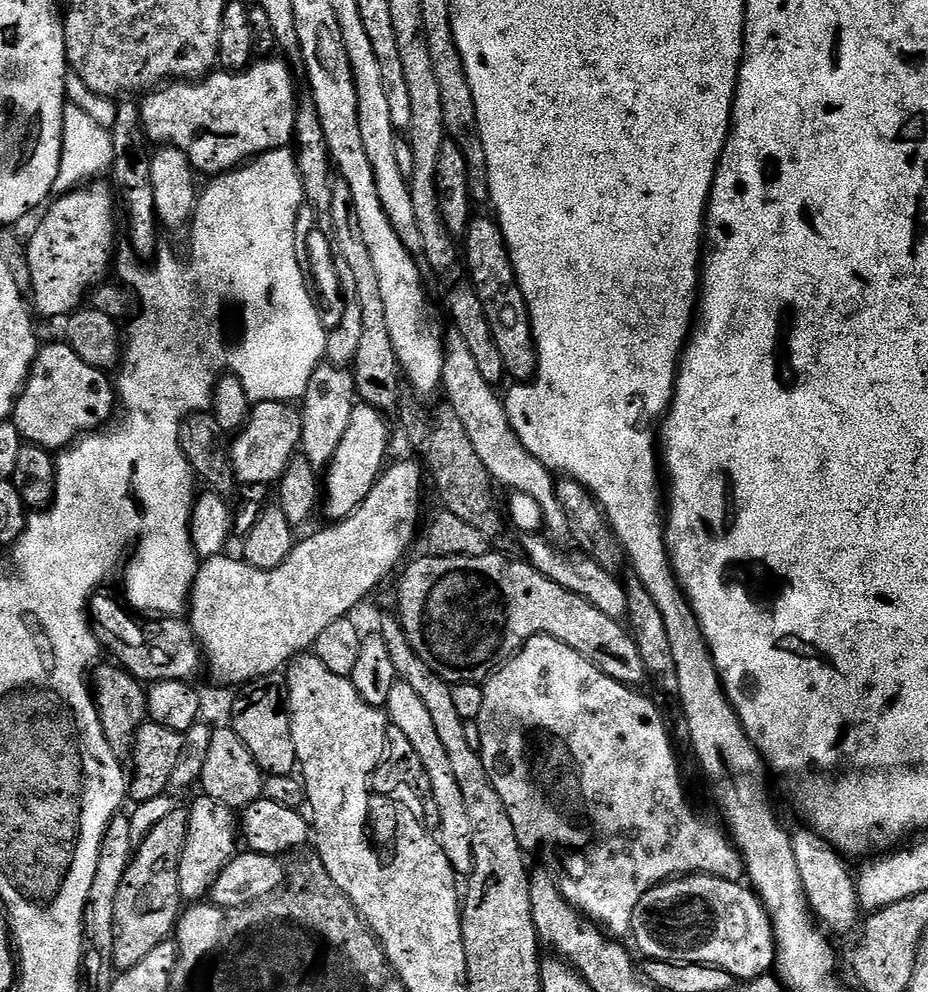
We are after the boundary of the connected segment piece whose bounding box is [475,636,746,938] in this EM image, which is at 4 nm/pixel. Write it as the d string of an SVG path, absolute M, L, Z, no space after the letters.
M535 636L530 638L501 668L496 669L483 685L482 714L475 722L481 731L482 762L486 766L486 774L490 774L490 782L494 790L498 790L498 798L506 806L506 814L510 814L510 822L514 822L514 834L518 834L518 842L525 853L541 856L563 880L564 897L589 920L602 926L605 933L616 938L627 937L632 930L632 919L638 902L654 886L665 880L675 880L678 876L721 876L724 880L737 882L745 879L744 859L740 851L732 843L727 831L719 823L707 824L700 820L698 813L692 809L688 801L688 792L684 789L684 780L680 777L680 764L676 761L678 749L669 735L669 725L665 723L661 709L655 699L646 697L640 690L633 690L627 684L619 684L614 678L602 674L594 662L582 658L578 650L570 650L566 642L558 642L558 638Z

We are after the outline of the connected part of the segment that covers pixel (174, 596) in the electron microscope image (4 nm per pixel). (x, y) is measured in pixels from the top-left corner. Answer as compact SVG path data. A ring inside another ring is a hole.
M148 540L142 541L124 576L124 588L128 591L127 603L137 613L151 614L156 618L183 617L190 604L197 567L198 557L191 543L163 544L156 540L151 544Z

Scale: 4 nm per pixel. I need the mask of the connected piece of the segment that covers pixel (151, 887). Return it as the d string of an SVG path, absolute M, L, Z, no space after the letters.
M178 806L135 847L129 869L118 889L114 907L113 965L117 969L133 968L164 940L173 935L182 911L178 886L178 866L188 833L188 808Z

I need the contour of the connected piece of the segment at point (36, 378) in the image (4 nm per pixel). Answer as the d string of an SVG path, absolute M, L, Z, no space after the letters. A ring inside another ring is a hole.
M57 342L57 344L48 344L39 349L36 354L36 361L32 364L32 370L28 374L28 382L24 385L23 392L20 393L16 398L16 407L12 409L12 414L10 417L11 423L15 424L16 428L20 431L21 441L27 442L29 444L37 444L38 446L42 446L43 448L49 450L63 450L73 442L79 441L81 437L85 434L95 433L97 430L103 429L100 428L104 423L107 422L108 419L112 416L112 407L117 407L118 404L118 396L114 391L113 381L108 380L109 373L105 371L103 368L95 368L94 366L90 366L86 362L82 362L82 358L78 358L78 354L74 354L74 350L70 350L70 346L63 342Z

